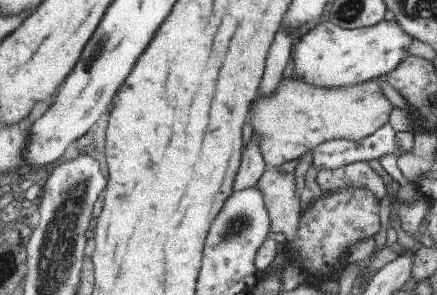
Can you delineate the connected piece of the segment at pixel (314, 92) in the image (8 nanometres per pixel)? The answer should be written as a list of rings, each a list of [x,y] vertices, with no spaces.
[[[294,72],[291,75],[292,80],[283,79],[283,83],[274,95],[267,99],[260,98],[260,102],[254,104],[253,108],[253,118],[250,122],[252,122],[254,133],[259,133],[261,136],[261,151],[268,168],[279,167],[290,160],[296,160],[322,143],[334,139],[350,139],[358,142],[368,138],[388,124],[390,114],[395,108],[394,104],[388,100],[388,96],[384,94],[382,84],[378,80],[347,87],[323,89],[304,82]]]

